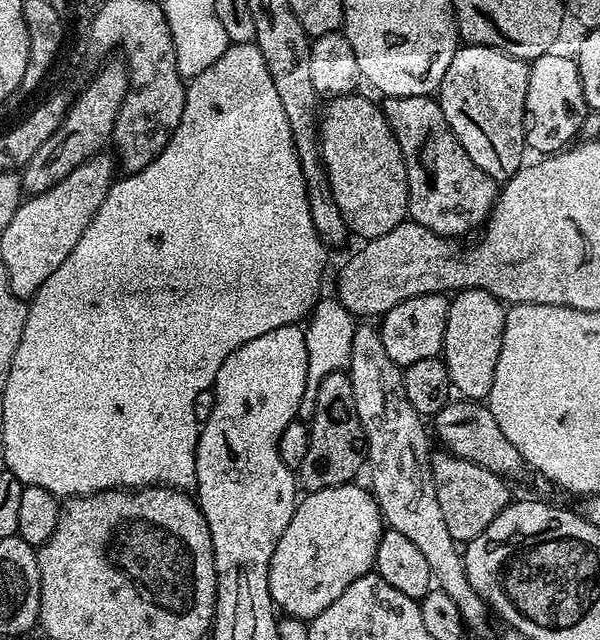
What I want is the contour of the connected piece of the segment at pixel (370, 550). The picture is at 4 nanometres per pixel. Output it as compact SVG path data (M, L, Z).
M351 481L339 487L311 491L297 500L292 521L288 521L288 529L284 529L280 541L276 541L276 553L270 558L270 596L283 616L312 620L324 613L324 609L328 609L328 605L332 605L352 581L371 574L384 522L374 496L365 486L358 485Z

